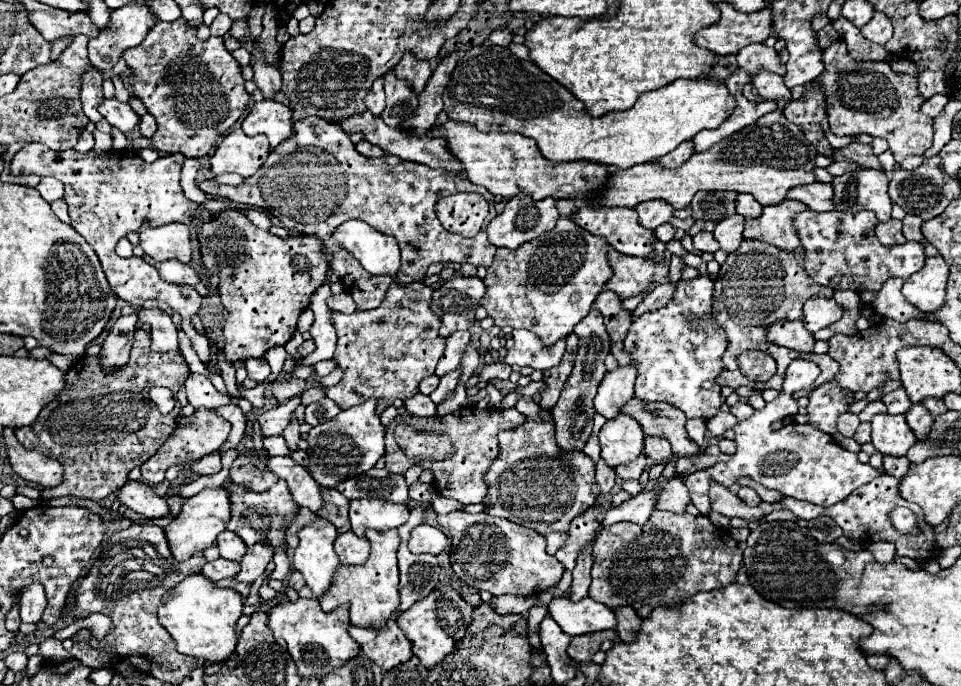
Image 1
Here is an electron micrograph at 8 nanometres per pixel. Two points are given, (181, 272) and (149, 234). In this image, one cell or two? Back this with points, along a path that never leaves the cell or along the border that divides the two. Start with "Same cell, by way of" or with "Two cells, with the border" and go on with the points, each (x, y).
Two cells, with the border (154, 260), (160, 263), (166, 260), (174, 259), (183, 263), (191, 264)

